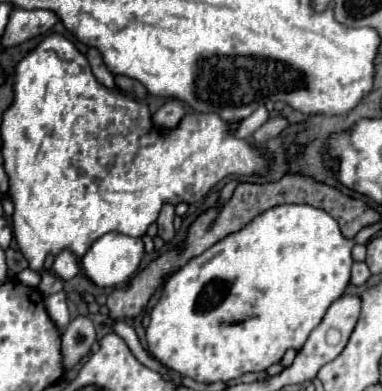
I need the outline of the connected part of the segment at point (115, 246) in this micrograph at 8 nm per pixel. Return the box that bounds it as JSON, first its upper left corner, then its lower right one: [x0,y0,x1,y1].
[83,233,143,287]

